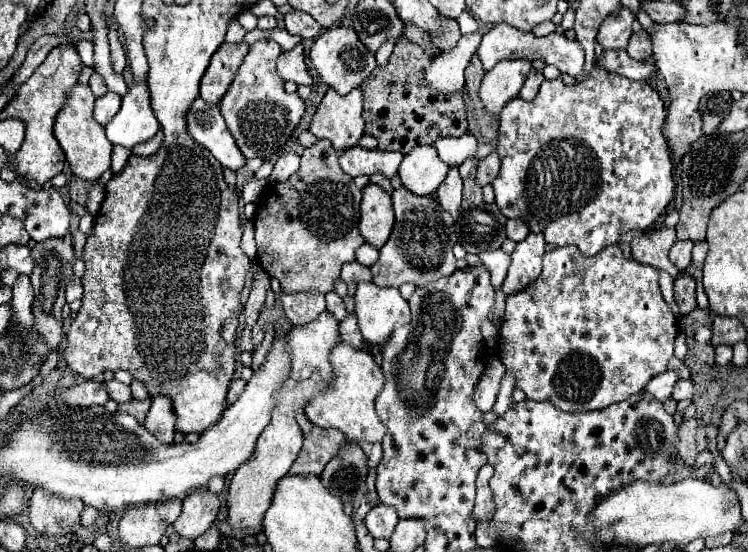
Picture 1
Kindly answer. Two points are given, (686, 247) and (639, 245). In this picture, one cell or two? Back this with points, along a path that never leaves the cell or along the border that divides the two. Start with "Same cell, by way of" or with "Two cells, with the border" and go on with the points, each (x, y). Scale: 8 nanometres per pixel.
Two cells, with the border (677, 239), (676, 242), (674, 242), (672, 248), (670, 248), (669, 257), (670, 260), (676, 265), (676, 268), (678, 268), (678, 270), (681, 273)

